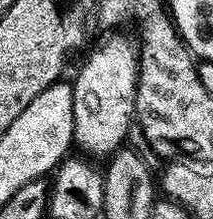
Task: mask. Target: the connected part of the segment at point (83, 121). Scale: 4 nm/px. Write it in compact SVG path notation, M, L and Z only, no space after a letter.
M125 36L109 38L82 66L73 87L73 140L82 155L108 159L126 145L128 128L135 122L139 46Z

